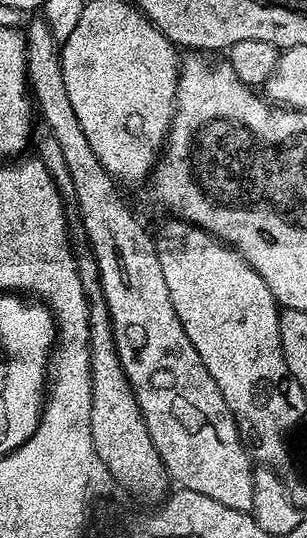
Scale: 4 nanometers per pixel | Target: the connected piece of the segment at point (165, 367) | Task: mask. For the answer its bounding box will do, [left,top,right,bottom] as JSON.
[23,21,255,512]

